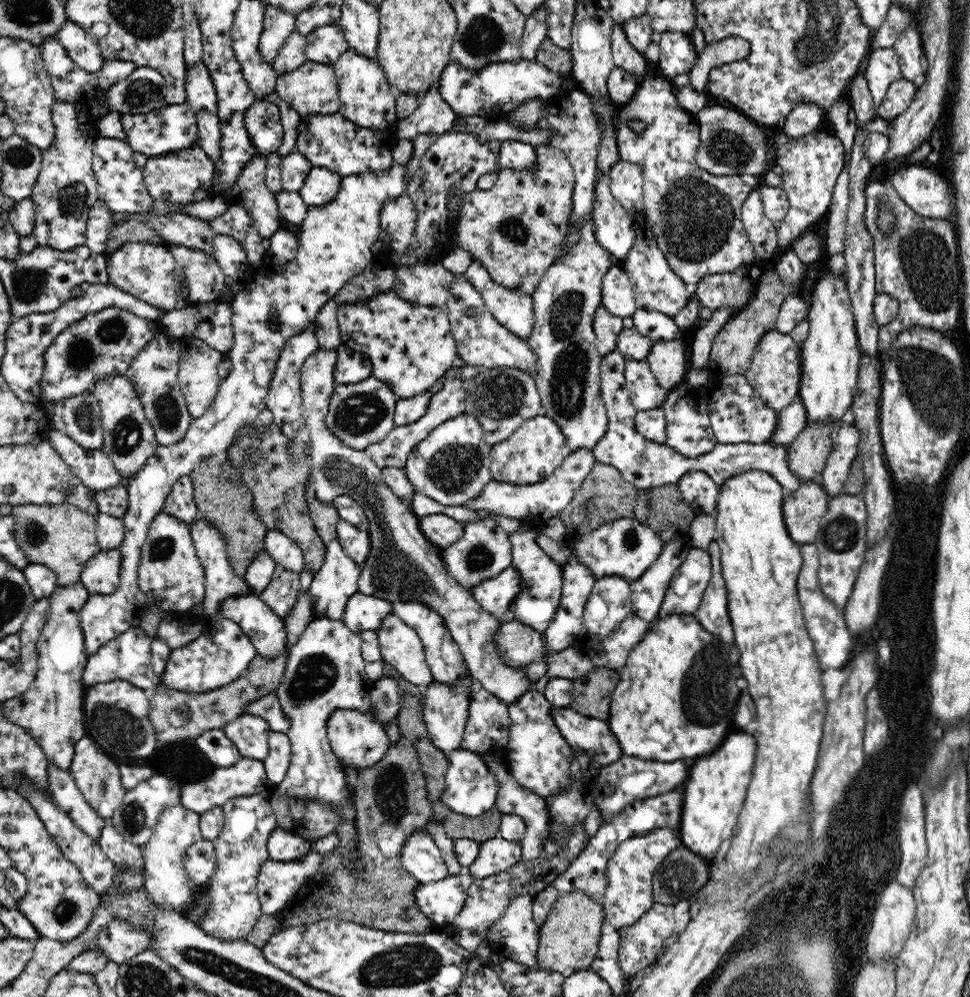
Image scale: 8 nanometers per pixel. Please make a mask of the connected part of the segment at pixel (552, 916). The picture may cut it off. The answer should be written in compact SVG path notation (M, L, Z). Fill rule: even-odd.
M582 890L560 895L539 927L536 959L540 968L550 973L560 972L564 977L588 968L598 956L598 942L605 921L602 898L594 900Z

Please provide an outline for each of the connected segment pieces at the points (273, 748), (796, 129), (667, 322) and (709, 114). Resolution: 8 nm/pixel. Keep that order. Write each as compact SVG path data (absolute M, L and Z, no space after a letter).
M276 731L269 734L269 754L263 762L270 785L278 787L291 762L291 743L287 734Z
M816 103L797 104L787 116L782 131L792 139L806 136L817 130L820 122L825 122L826 111Z
M637 309L631 318L634 320L634 328L653 341L688 339L689 332L680 329L673 318L660 312Z
M690 83L676 90L676 98L684 110L693 114L700 127L700 144L696 162L700 168L717 177L752 174L760 178L773 164L768 160L768 142L760 126L734 108L722 105L706 106L708 94L698 91Z

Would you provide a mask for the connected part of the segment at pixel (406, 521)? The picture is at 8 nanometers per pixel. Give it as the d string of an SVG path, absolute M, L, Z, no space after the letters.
M321 346L310 356L307 356L301 370L301 401L309 444L309 456L311 457L310 463L313 466L314 497L322 503L330 503L336 496L348 495L359 502L359 505L364 509L367 520L372 522L370 530L367 531L370 535L370 552L362 564L362 572L360 572L357 584L359 592L391 602L401 599L404 602L420 603L426 605L428 609L434 610L438 615L442 615L444 625L448 626L452 639L458 643L467 670L478 687L491 692L503 700L504 704L510 705L512 702L516 702L522 694L530 690L530 682L525 668L508 666L497 653L494 635L501 625L499 619L484 610L472 592L460 586L458 581L452 578L440 554L420 530L419 518L412 511L411 505L406 504L392 492L392 489L386 484L382 469L374 463L372 457L364 450L356 450L344 444L336 435L332 435L332 431L328 431L324 418L326 418L326 410L328 410L328 402L332 398L332 392L337 386L334 379L337 358L336 350L326 350Z

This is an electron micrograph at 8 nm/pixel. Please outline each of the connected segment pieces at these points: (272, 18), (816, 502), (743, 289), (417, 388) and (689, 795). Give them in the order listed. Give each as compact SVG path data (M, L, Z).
M264 3L263 29L259 40L259 55L272 67L280 48L284 46L288 36L295 30L293 13L285 13L277 6Z
M806 481L796 490L786 493L782 513L790 537L797 543L813 543L821 517L833 498L816 481Z
M735 272L707 275L700 280L696 288L696 292L694 292L693 296L696 296L696 298L700 300L703 307L711 309L713 312L719 309L728 309L732 314L743 312L755 298L757 289L756 283L750 276L745 275L743 278L738 278Z
M388 290L376 294L368 301L338 307L337 320L342 345L368 356L369 362L372 363L373 377L386 382L396 398L412 398L431 390L458 361L456 339L444 306L411 304L398 296L395 290Z
M733 730L716 751L698 758L688 772L687 782L680 790L684 799L678 843L705 860L712 858L720 844L733 835L752 781L758 744L752 734Z

